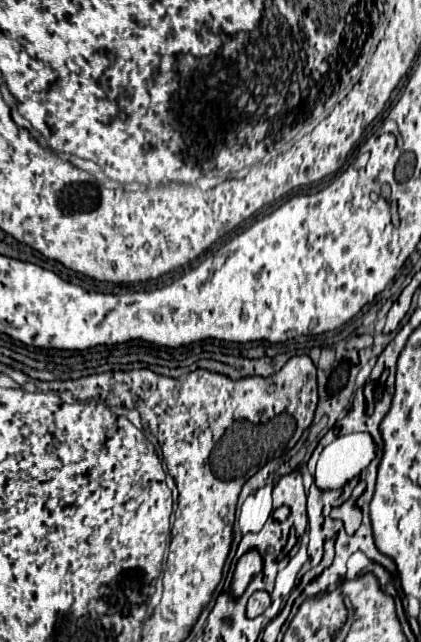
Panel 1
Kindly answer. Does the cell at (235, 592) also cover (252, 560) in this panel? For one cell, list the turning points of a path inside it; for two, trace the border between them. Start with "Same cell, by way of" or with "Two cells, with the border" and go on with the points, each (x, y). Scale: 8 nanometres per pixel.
Same cell, by way of (244, 575)

